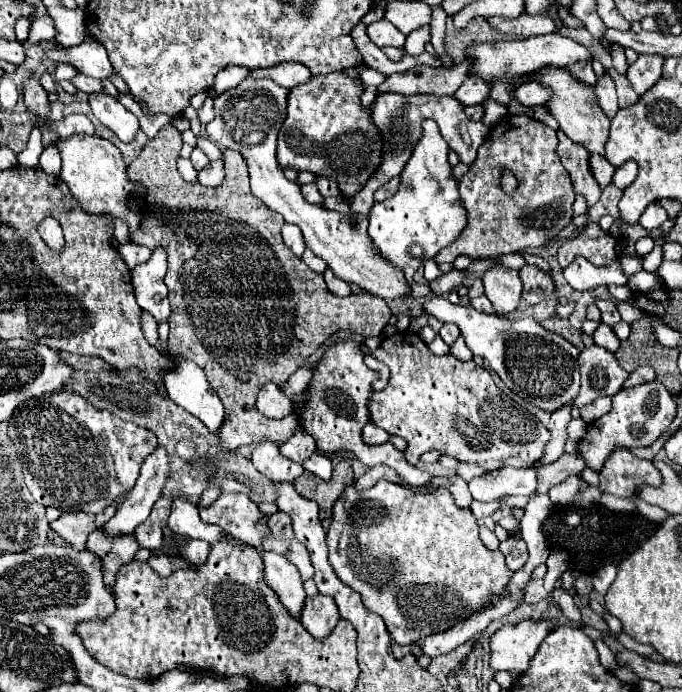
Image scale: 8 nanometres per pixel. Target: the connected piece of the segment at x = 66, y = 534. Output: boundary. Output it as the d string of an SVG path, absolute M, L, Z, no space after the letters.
M118 499L114 505L104 509L100 515L82 515L82 513L64 513L56 521L50 523L50 527L72 547L78 551L86 549L86 539L92 531L100 529L120 507L122 499Z

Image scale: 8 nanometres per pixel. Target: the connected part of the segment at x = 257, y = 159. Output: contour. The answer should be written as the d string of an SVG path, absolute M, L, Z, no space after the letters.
M246 77L240 85L220 93L214 97L214 111L216 117L206 125L208 137L226 147L236 149L244 155L244 161L248 165L250 173L250 185L252 193L268 205L268 209L280 213L286 223L294 223L302 229L306 247L312 249L314 255L322 257L328 267L344 281L358 285L360 289L382 297L382 299L396 299L404 297L408 299L408 283L404 279L404 273L400 269L392 269L384 257L380 257L378 249L372 249L372 241L368 241L368 217L356 215L358 223L352 225L350 219L338 211L324 209L320 205L308 203L300 187L292 181L288 181L282 173L282 169L276 163L276 137L286 117L286 101L288 101L290 89L276 85L268 79L254 79Z

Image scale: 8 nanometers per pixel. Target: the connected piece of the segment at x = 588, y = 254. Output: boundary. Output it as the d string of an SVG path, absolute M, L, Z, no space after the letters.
M588 223L578 235L566 239L558 249L560 267L568 267L578 255L592 261L594 265L606 265L616 259L616 237L610 237L598 227L598 223Z

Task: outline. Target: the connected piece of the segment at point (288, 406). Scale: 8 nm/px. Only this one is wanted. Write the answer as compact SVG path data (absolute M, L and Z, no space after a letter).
M266 383L260 389L256 403L258 403L258 409L262 411L262 415L266 415L266 417L284 419L286 415L292 413L292 401L274 383Z

